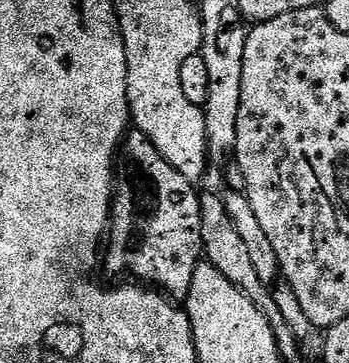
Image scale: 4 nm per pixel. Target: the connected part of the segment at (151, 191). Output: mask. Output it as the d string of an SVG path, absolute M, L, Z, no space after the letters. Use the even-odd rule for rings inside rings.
M132 129L126 137L129 144L121 144L121 169L113 182L105 266L107 262L108 272L115 276L154 284L176 303L186 303L193 272L204 257L200 191L163 159L142 132ZM133 136L141 144L133 146Z

